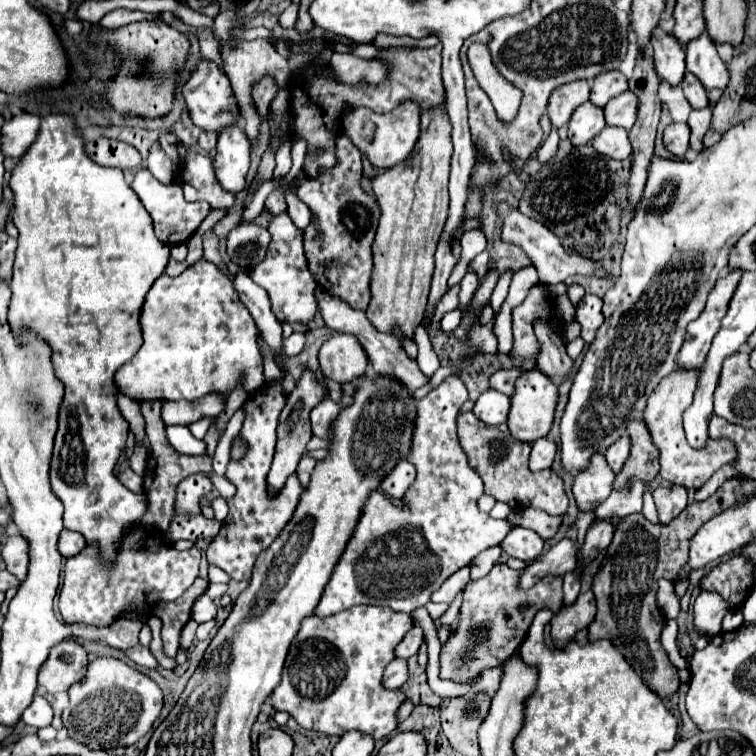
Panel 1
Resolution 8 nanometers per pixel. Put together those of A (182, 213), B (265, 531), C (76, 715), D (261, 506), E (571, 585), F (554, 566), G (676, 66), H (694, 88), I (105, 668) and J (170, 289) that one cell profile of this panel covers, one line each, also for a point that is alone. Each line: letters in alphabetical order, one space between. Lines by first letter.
A
B D
C I
E
F
G
H
J

